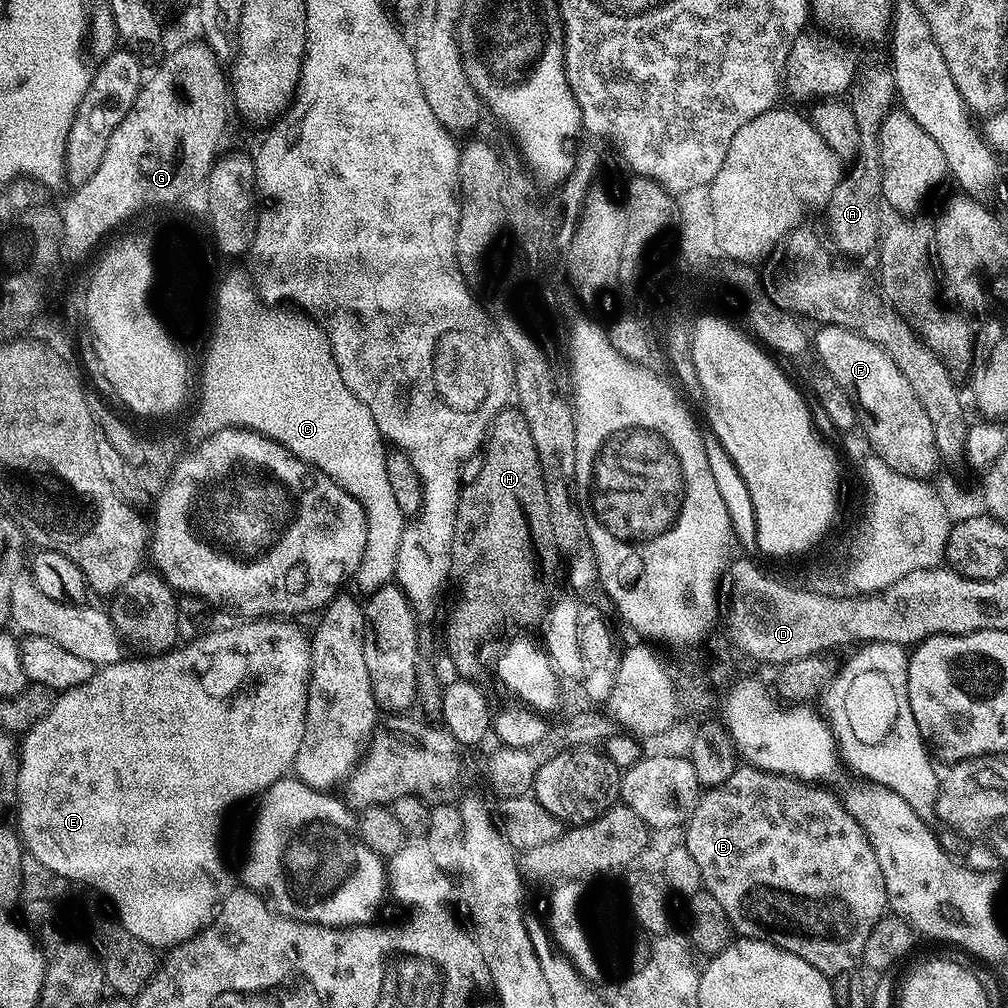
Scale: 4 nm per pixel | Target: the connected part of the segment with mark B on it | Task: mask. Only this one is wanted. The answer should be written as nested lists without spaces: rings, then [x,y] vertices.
[[[741,766],[734,770],[734,774],[730,774],[730,778],[726,778],[726,782],[707,789],[701,795],[700,801],[696,804],[696,809],[688,817],[683,832],[682,844],[688,848],[690,854],[694,856],[694,860],[698,862],[703,887],[714,898],[718,898],[718,906],[722,906],[722,910],[726,910],[726,918],[732,925],[733,933],[737,937],[750,940],[767,940],[768,943],[778,946],[790,954],[798,954],[798,958],[810,962],[810,966],[814,966],[829,978],[843,972],[853,971],[863,961],[866,938],[870,938],[870,930],[874,930],[876,923],[889,911],[886,882],[882,878],[878,858],[870,846],[864,828],[850,814],[850,810],[844,808],[843,799],[837,793],[835,796],[828,789],[828,786],[798,780],[795,776],[786,776],[779,772],[767,772],[761,768]]]

